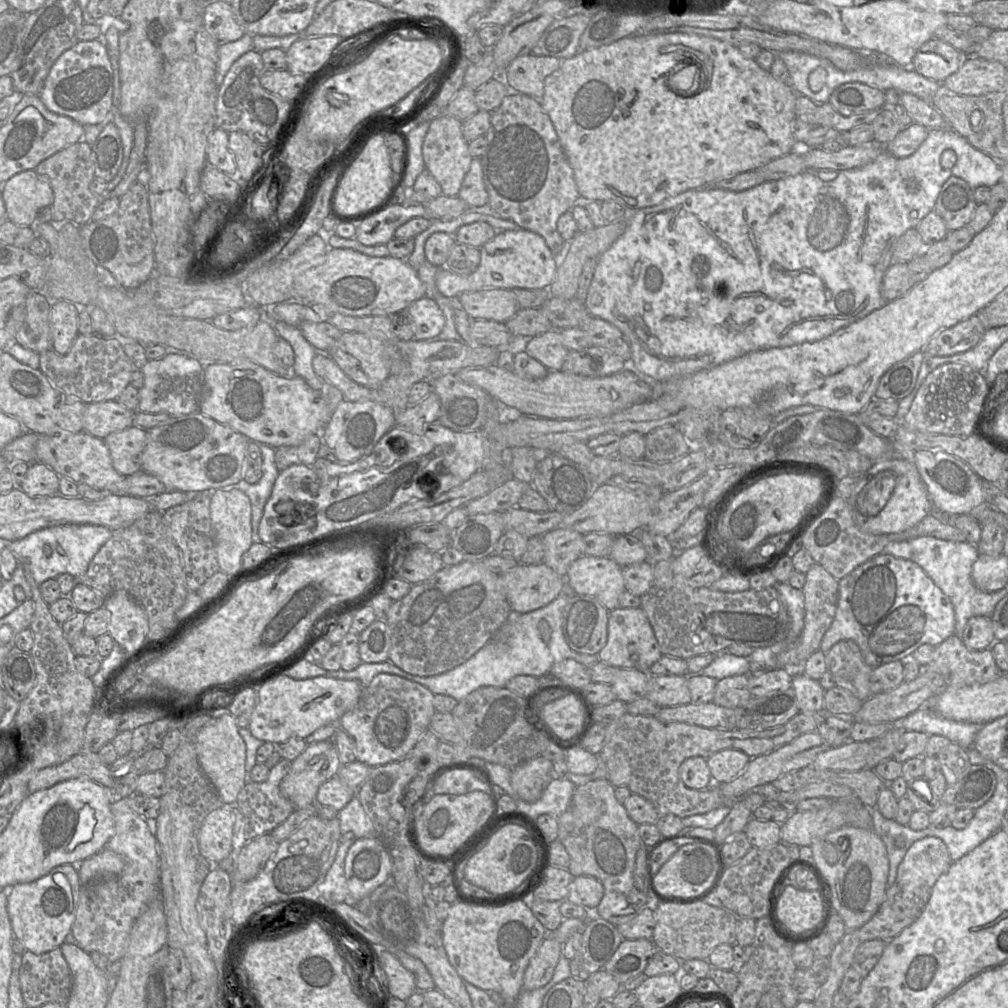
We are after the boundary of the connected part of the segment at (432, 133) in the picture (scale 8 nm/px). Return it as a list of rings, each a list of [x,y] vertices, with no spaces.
[[[443,114],[430,121],[429,129],[422,144],[422,155],[425,168],[440,184],[442,194],[457,196],[462,181],[467,174],[473,157],[469,152],[469,142],[463,136],[462,123],[449,114]]]

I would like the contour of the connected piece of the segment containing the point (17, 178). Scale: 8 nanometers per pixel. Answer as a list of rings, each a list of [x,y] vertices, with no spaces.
[[[35,170],[20,172],[2,185],[6,219],[19,226],[32,227],[39,211],[52,205],[54,193]]]

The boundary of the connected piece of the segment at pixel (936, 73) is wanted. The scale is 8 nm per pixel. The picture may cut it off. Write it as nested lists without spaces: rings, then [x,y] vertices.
[[[933,37],[917,50],[911,68],[926,78],[942,83],[962,66],[964,54]]]

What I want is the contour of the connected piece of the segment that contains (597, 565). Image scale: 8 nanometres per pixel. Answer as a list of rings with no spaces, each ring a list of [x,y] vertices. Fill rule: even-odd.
[[[582,555],[570,565],[565,580],[576,595],[592,596],[612,611],[625,591],[622,571],[610,557]]]

